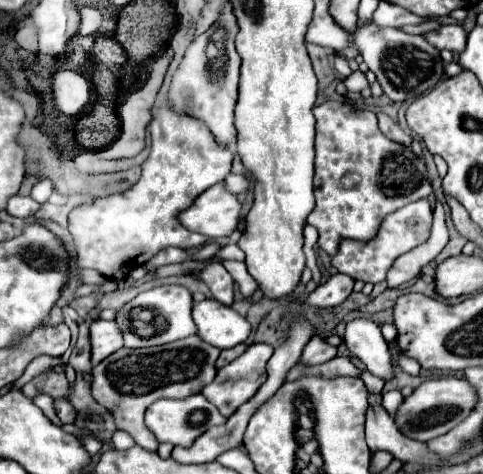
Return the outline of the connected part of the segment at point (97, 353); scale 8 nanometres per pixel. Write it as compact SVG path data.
M94 320L90 324L90 344L92 344L92 364L96 366L112 352L120 350L124 346L122 334L118 332L118 326L110 320Z

